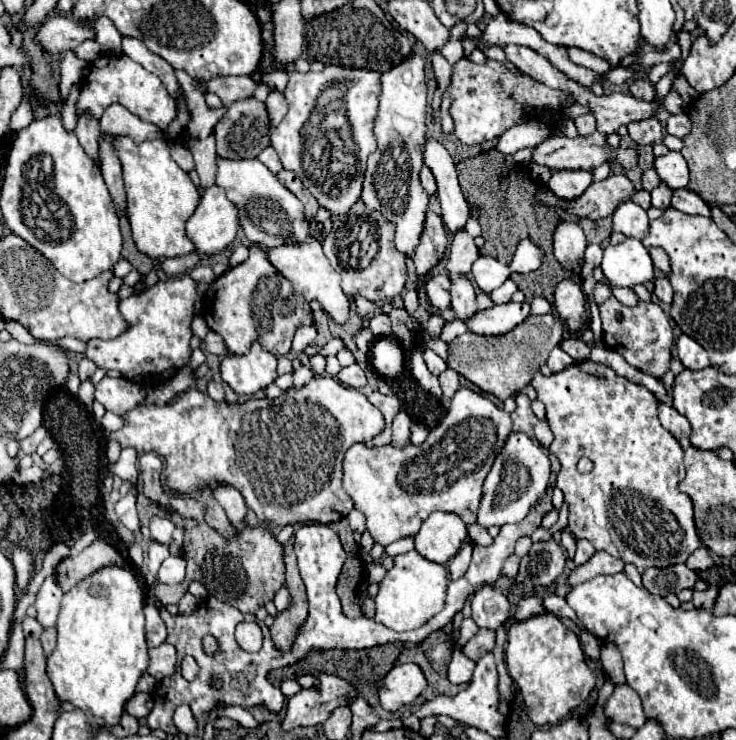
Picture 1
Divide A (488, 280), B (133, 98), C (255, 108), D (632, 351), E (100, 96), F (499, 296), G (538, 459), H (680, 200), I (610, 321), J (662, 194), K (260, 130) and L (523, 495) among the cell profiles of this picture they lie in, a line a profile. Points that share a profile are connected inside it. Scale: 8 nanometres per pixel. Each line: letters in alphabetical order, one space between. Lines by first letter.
A
B E
C K
D I
F
G L
H
J

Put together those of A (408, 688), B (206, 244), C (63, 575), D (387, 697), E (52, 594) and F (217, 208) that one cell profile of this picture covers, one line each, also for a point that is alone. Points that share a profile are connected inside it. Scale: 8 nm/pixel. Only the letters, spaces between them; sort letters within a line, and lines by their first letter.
A D
B F
C
E

